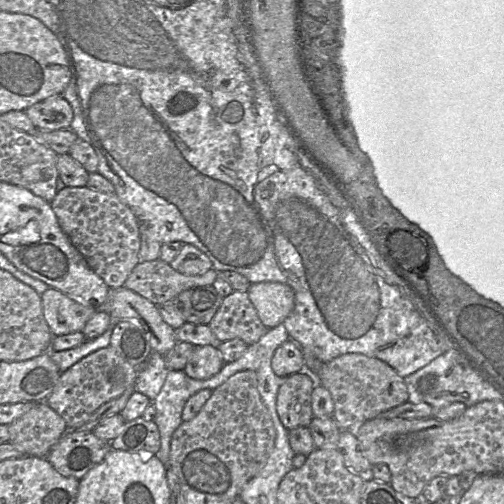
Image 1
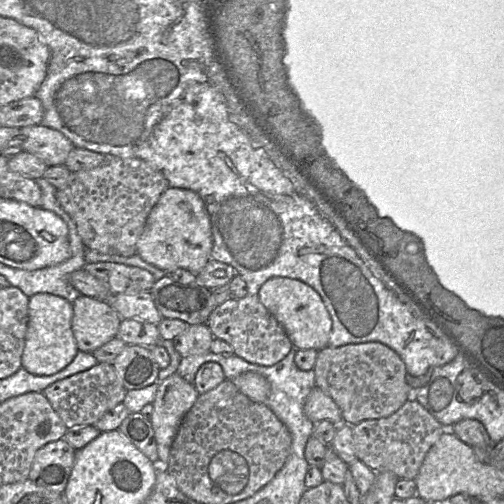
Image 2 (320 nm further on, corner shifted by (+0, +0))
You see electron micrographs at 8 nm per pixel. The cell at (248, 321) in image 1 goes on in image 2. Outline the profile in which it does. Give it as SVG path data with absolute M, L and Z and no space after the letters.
M247 294L240 299L228 298L214 307L206 324L214 338L227 342L234 349L235 355L253 364L272 366L281 361L293 347L282 325L257 295Z

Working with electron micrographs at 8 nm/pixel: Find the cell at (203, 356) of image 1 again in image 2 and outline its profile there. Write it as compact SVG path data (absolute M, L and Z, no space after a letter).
M206 323L189 325L173 341L174 348L181 355L187 357L201 355L210 351L214 339Z

